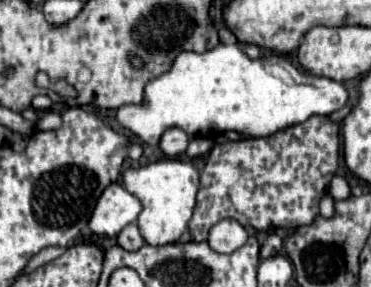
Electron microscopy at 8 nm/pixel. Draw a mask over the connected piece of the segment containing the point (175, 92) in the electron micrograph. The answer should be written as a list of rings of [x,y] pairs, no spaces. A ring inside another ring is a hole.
[[[220,28],[220,44],[204,54],[196,52],[180,52],[176,56],[176,64],[172,68],[152,80],[144,90],[144,104],[126,104],[118,108],[118,122],[130,130],[134,136],[138,136],[142,142],[150,146],[158,146],[162,132],[168,128],[182,128],[190,136],[210,136],[216,132],[228,132],[236,130],[238,134],[260,138],[270,136],[278,132],[280,128],[286,128],[288,124],[298,124],[308,120],[312,114],[328,116],[336,110],[340,110],[348,102],[348,90],[344,84],[324,78],[324,76],[312,76],[307,71],[301,72],[288,60],[286,56],[273,54],[269,57],[260,57],[260,60],[250,60],[246,52],[238,46],[236,36],[228,28]]]

